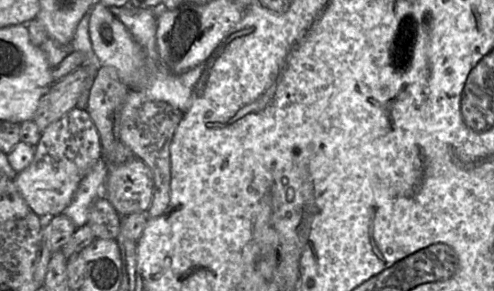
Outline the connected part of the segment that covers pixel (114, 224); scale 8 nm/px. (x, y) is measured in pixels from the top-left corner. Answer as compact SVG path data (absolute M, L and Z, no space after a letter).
M99 197L89 208L87 224L95 238L116 240L120 233L122 219L106 197Z

